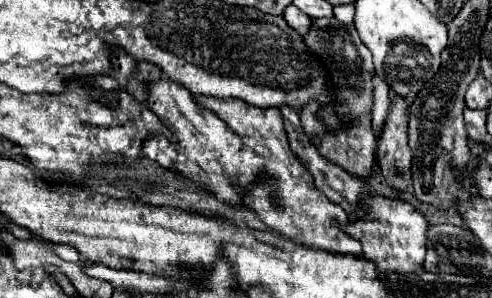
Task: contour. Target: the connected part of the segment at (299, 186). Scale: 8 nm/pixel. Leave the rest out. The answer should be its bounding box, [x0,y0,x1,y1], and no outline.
[194,96,362,258]

